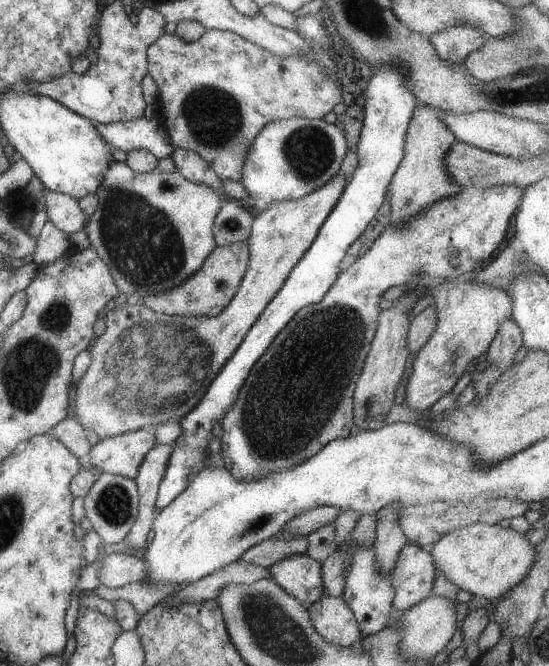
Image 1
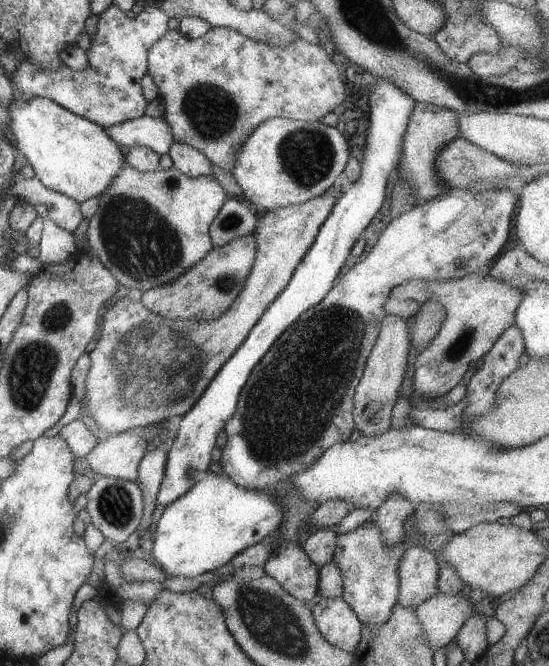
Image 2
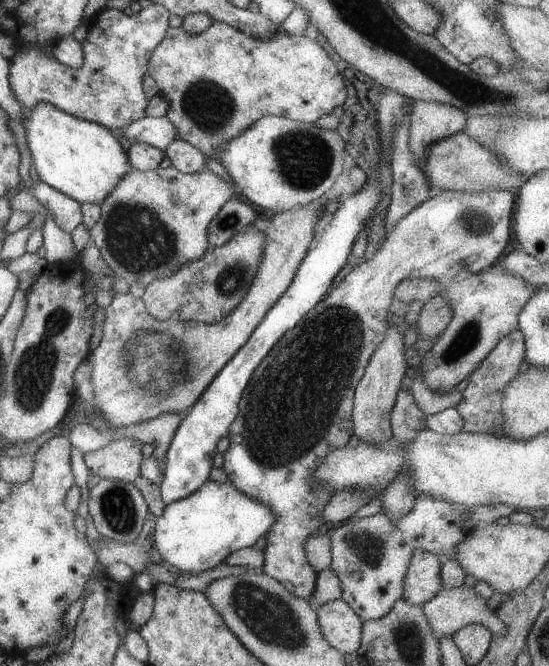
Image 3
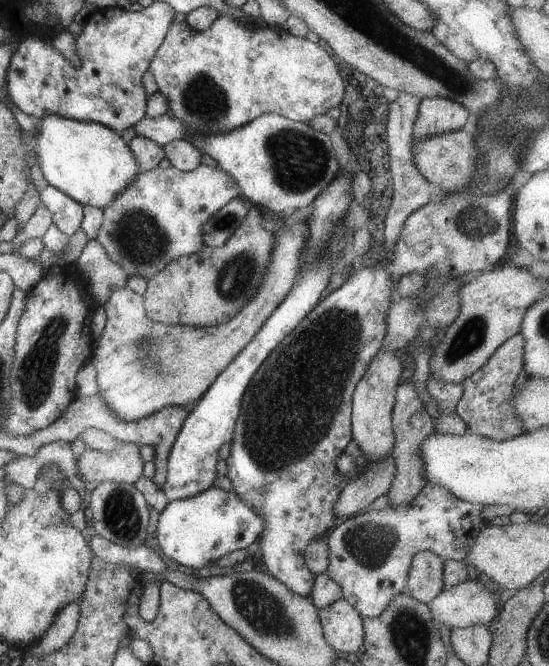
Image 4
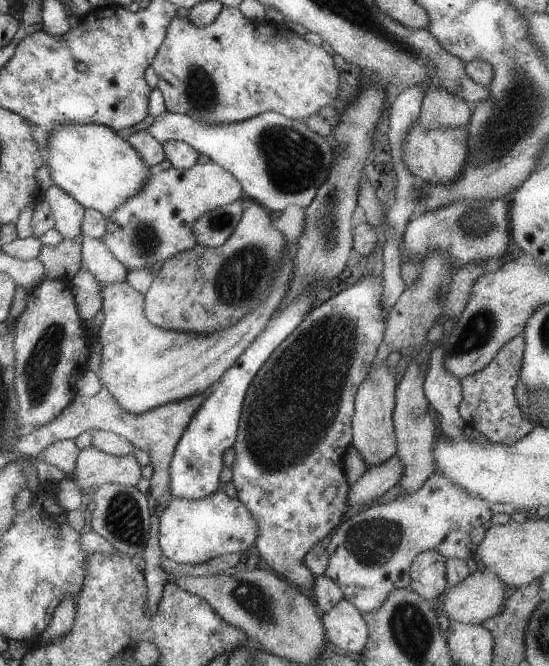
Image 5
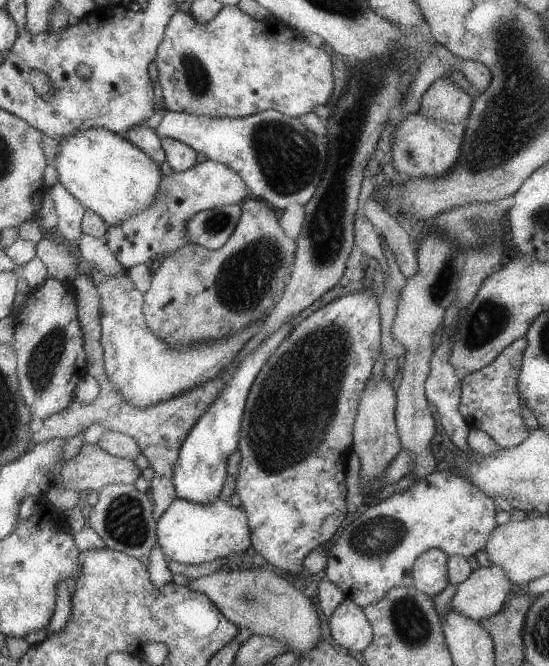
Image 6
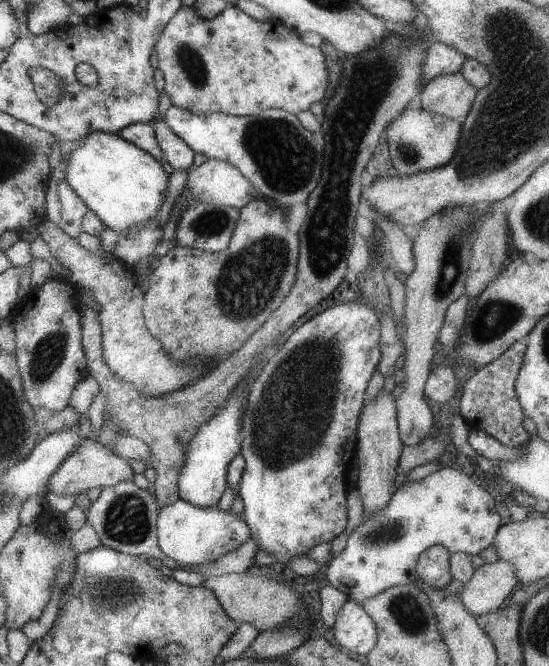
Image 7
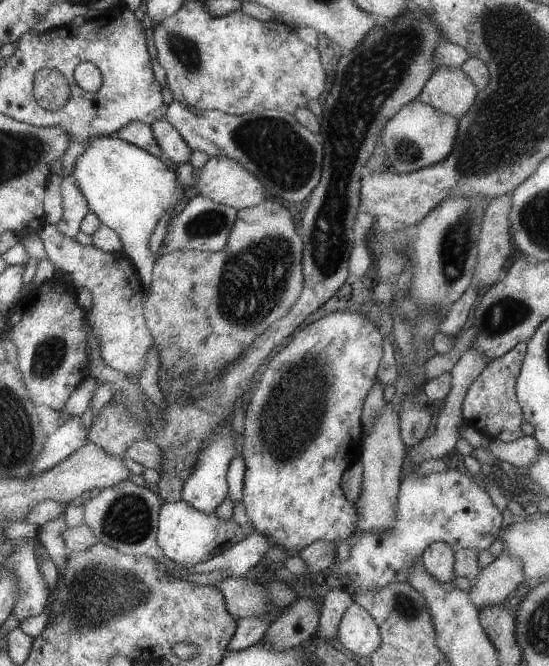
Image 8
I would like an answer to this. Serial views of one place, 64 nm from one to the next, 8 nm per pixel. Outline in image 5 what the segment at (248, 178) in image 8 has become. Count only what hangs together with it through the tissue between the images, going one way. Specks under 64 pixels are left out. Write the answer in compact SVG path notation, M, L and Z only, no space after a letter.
M213 161L205 164L195 163L187 170L177 170L173 167L159 172L152 170L147 176L147 182L143 182L143 190L127 198L123 206L119 206L117 210L113 210L109 216L106 216L105 230L100 239L107 246L107 250L113 254L115 260L126 268L126 272L135 270L135 268L150 270L155 262L163 262L173 254L189 250L196 243L195 236L193 236L193 224L203 214L217 207L231 204L237 199L243 199L243 190L239 182L232 174Z

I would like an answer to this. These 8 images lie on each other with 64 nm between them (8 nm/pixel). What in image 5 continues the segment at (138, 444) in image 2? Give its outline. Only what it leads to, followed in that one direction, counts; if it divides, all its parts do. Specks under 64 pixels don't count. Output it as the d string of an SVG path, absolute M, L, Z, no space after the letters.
M87 446L78 452L73 472L64 477L81 490L105 483L135 486L141 478L141 469L133 454L115 456L101 452L95 446Z

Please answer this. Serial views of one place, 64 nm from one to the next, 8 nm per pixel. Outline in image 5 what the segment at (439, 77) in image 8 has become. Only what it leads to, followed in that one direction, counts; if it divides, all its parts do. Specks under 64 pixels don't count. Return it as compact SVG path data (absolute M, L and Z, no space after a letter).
M431 86L421 98L416 124L427 130L439 126L466 126L471 116L471 107L463 98Z

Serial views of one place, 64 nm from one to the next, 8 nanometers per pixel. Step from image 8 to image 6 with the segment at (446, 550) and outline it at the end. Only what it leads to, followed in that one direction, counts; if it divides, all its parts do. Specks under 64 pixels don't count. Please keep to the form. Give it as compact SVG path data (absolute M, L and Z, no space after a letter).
M439 548L425 549L412 566L412 586L415 590L435 597L448 584L447 555Z

